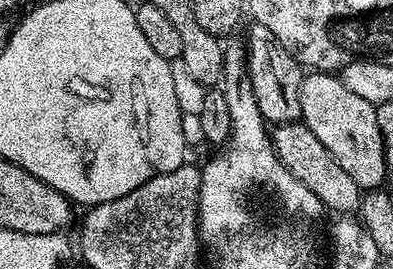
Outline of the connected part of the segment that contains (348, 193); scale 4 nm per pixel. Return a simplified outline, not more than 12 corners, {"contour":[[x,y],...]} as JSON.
{"contour":[[303,122],[281,123],[271,144],[285,169],[351,217],[361,189]]}

